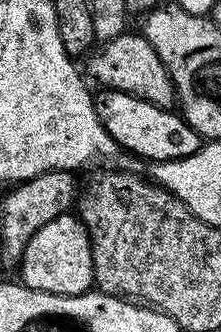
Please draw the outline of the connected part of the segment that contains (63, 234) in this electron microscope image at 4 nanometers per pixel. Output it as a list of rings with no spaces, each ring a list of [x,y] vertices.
[[[63,214],[52,218],[52,222],[44,222],[44,226],[40,226],[40,230],[28,238],[28,246],[24,246],[22,255],[21,272],[21,283],[37,292],[75,296],[91,291],[94,284],[94,263],[90,235],[77,215]]]

